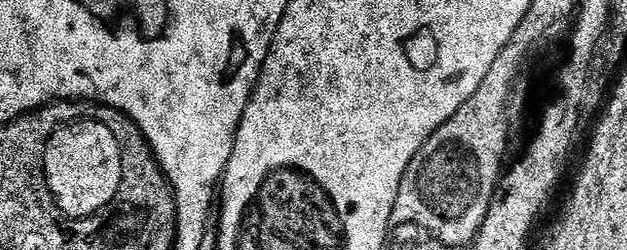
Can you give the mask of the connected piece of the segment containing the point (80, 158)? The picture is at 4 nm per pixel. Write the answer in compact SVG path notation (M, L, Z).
M81 118L53 133L44 153L49 191L68 218L85 219L107 210L120 197L124 174L121 142L105 122Z

